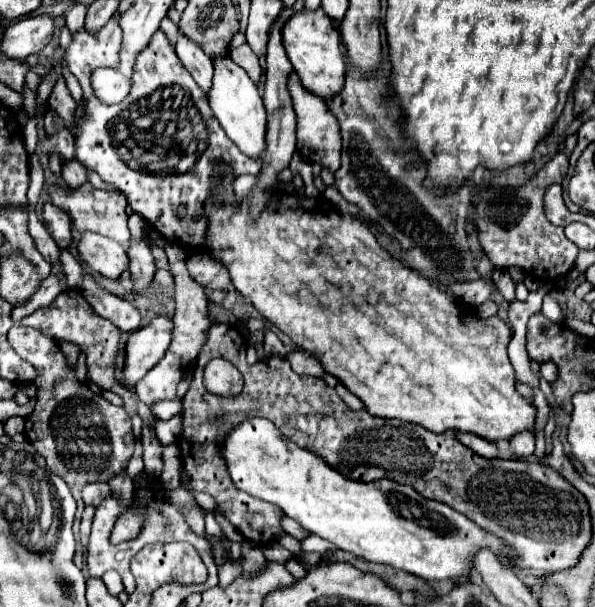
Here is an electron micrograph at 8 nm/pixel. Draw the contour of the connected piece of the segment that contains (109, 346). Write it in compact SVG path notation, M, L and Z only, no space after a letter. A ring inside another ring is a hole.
M70 288L70 290L62 292L56 298L56 308L52 308L52 306L40 308L34 314L30 314L28 318L22 318L18 324L32 326L56 342L65 340L76 344L80 348L80 352L86 354L86 368L96 386L100 386L102 390L118 392L120 396L128 394L128 388L116 376L116 354L118 354L118 344L120 344L120 330L110 320L106 320L94 312L94 308L86 302L80 288Z

